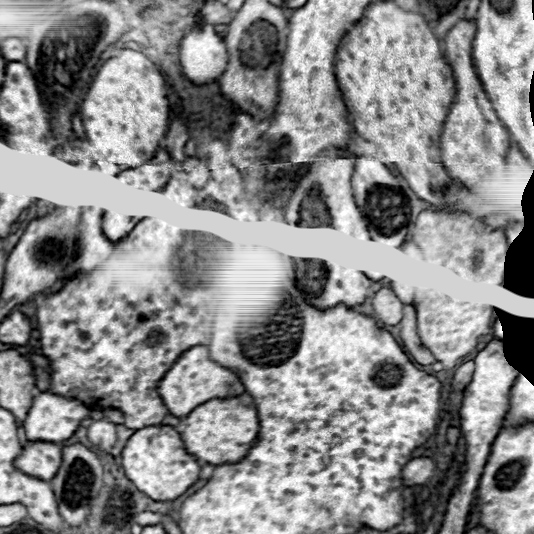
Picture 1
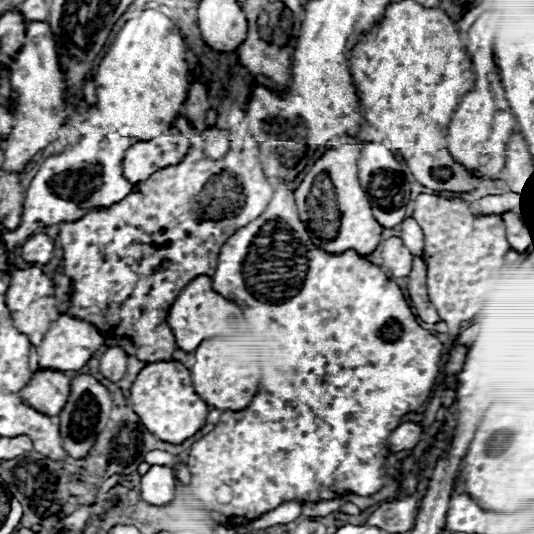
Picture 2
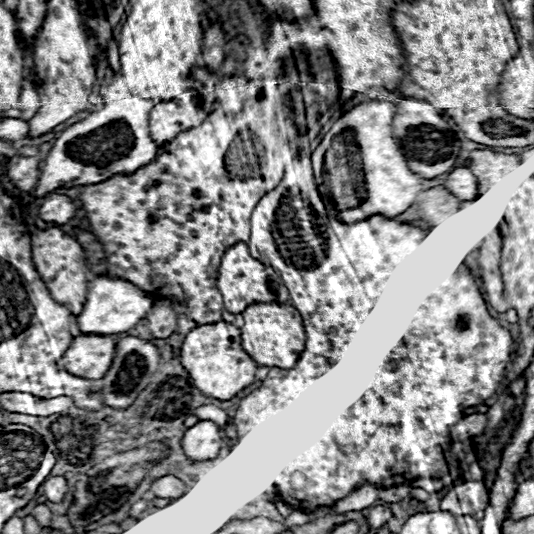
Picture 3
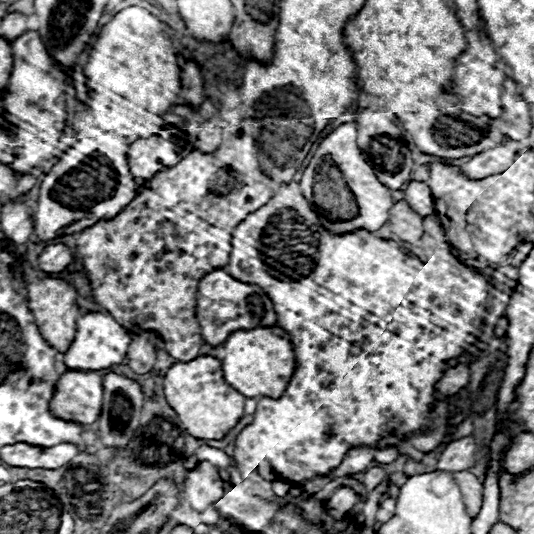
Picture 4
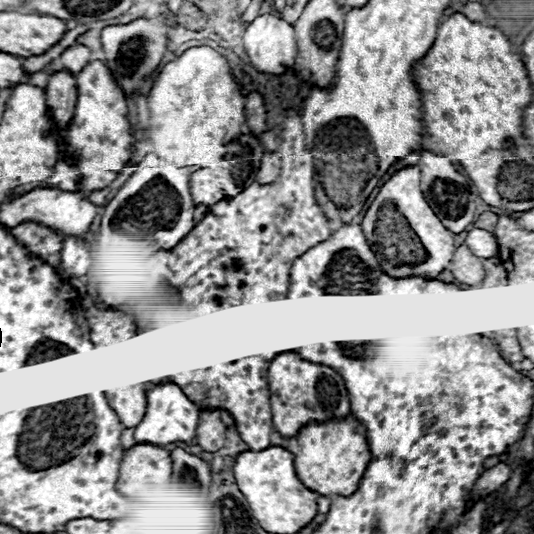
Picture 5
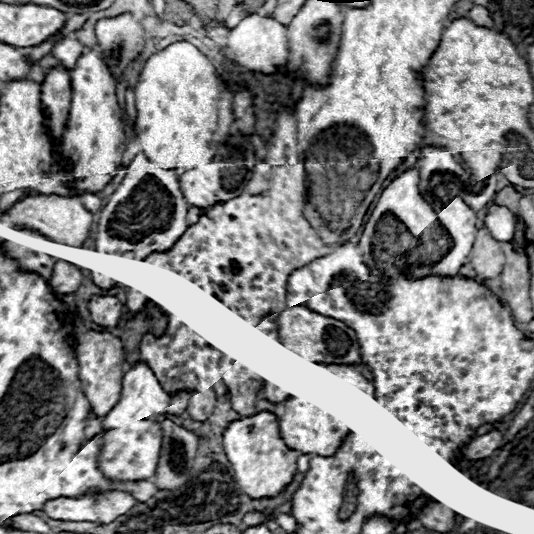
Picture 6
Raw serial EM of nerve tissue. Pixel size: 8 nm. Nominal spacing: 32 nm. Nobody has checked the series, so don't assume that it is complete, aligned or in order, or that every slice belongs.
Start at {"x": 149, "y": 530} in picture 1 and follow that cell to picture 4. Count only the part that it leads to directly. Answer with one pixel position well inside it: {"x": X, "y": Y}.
{"x": 204, "y": 487}

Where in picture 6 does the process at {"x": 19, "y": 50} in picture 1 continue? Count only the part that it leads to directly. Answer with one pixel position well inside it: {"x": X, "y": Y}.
{"x": 67, "y": 52}

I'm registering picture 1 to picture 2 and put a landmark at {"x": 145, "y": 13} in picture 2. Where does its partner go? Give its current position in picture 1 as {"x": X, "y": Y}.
{"x": 124, "y": 52}

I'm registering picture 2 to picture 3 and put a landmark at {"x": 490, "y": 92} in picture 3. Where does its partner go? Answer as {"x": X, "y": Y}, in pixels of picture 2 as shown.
{"x": 443, "y": 132}

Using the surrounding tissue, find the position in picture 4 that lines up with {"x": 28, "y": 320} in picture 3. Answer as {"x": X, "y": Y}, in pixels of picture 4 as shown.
{"x": 17, "y": 362}

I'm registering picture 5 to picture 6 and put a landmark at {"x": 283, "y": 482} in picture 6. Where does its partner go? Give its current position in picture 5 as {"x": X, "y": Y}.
{"x": 305, "y": 524}

